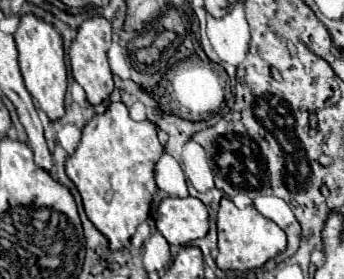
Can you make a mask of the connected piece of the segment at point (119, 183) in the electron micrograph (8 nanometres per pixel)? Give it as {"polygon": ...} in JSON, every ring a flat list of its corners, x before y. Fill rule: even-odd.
{"polygon":[[112,103,104,115,86,123,78,149,66,159,66,175,76,185,88,219,108,239,110,251,124,249,136,227,148,219,156,193,154,165,162,153,156,125,152,121,132,121,124,103]]}

